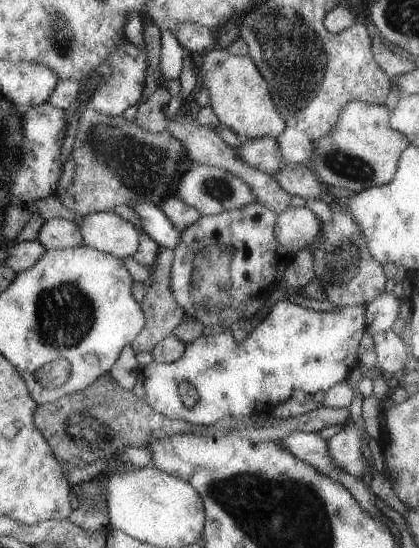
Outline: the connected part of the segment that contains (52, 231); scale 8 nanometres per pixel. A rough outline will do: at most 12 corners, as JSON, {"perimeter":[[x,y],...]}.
{"perimeter":[[44,223],[37,241],[48,250],[84,244],[78,223]]}

